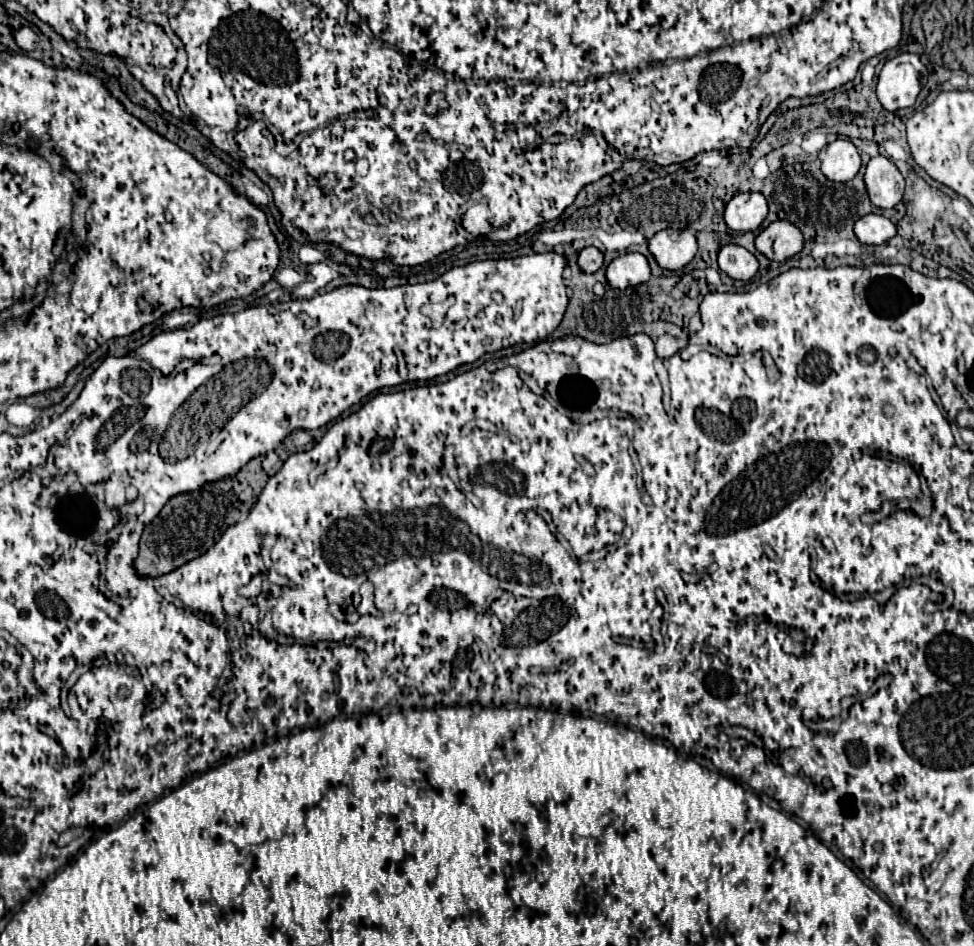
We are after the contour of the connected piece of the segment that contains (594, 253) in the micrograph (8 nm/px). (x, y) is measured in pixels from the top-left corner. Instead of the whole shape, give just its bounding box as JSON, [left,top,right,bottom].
[579,247,603,273]

